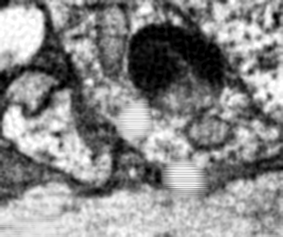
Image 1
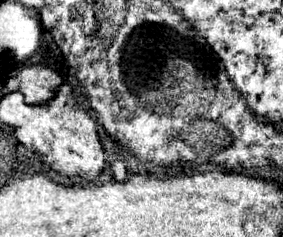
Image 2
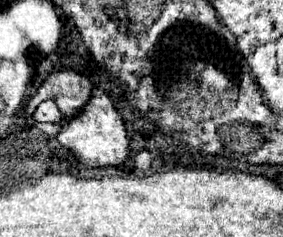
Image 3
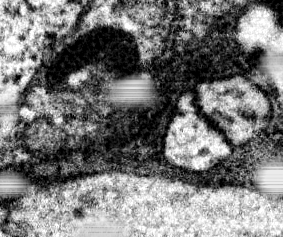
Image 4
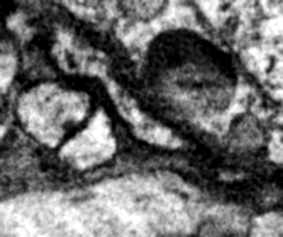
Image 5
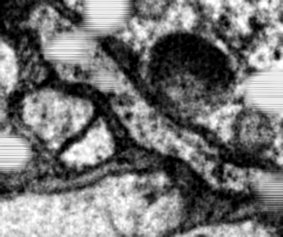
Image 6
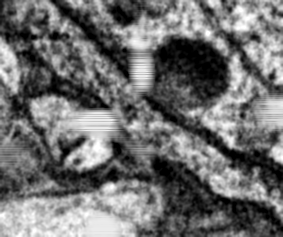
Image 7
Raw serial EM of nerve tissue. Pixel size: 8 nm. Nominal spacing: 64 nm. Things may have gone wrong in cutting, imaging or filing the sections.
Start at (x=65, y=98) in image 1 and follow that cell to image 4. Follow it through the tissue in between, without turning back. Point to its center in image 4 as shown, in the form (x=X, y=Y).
(x=191, y=142)

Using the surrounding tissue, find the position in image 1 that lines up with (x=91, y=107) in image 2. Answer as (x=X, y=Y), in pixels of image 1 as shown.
(x=103, y=105)

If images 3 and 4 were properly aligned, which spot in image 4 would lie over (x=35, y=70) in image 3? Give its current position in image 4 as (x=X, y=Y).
(x=261, y=71)

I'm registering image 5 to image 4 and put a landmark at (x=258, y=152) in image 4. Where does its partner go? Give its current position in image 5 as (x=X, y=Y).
(x=24, y=152)

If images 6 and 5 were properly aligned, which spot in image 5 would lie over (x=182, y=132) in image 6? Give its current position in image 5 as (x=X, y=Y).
(x=182, y=132)

